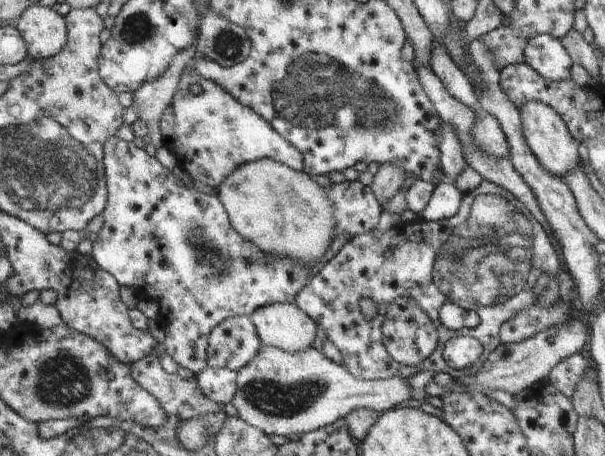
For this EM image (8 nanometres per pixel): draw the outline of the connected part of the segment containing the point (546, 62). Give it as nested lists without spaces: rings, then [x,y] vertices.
[[[547,34],[528,37],[525,63],[549,81],[569,80],[572,60],[560,44],[560,40]]]

